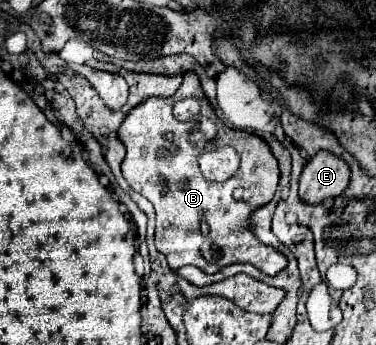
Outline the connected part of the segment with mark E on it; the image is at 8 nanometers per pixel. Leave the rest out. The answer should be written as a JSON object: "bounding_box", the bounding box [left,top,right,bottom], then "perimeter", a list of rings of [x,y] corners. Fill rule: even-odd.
{"bounding_box":[299,151,349,205],"perimeter":[[[319,151],[305,167],[299,179],[299,197],[309,205],[321,205],[325,199],[339,197],[349,185],[347,163],[327,151]]]}

